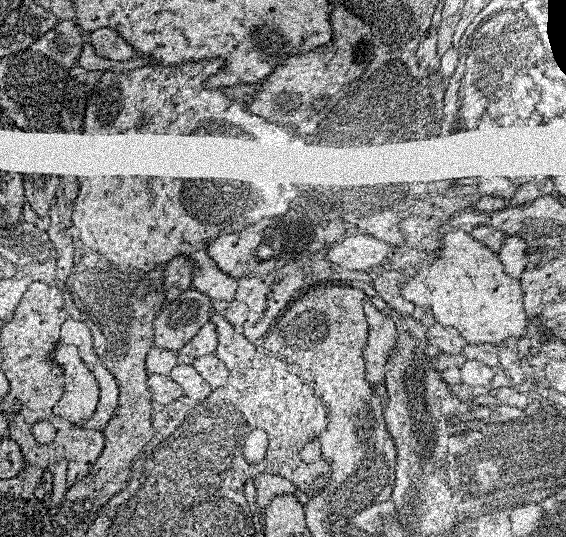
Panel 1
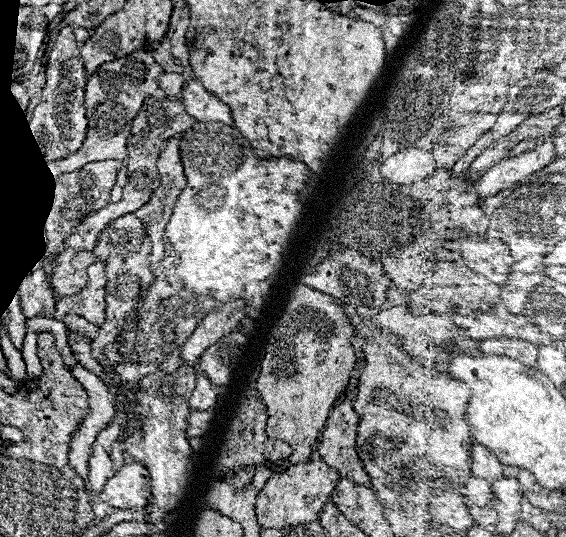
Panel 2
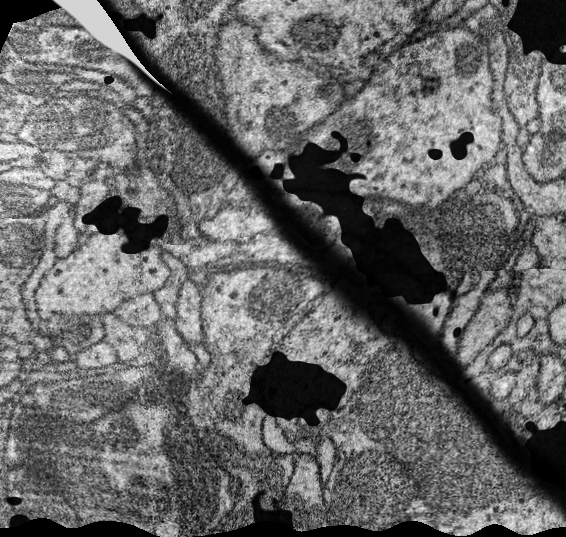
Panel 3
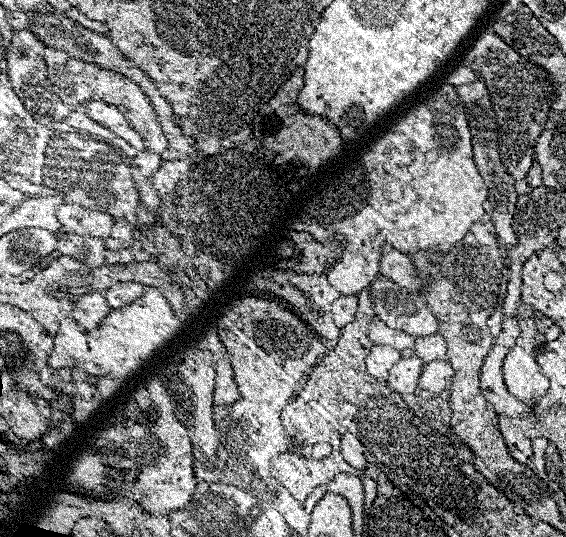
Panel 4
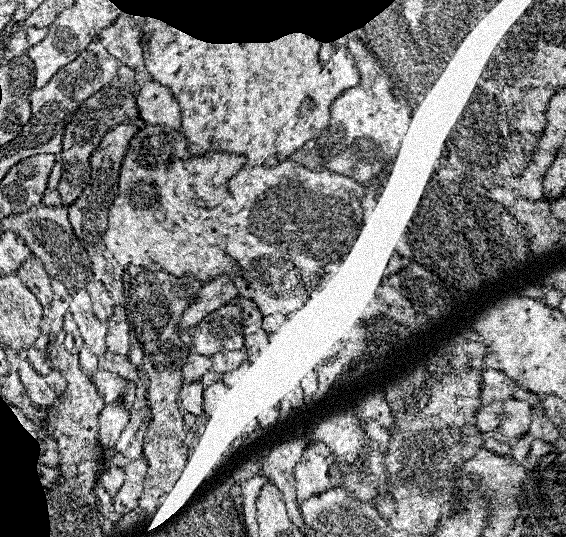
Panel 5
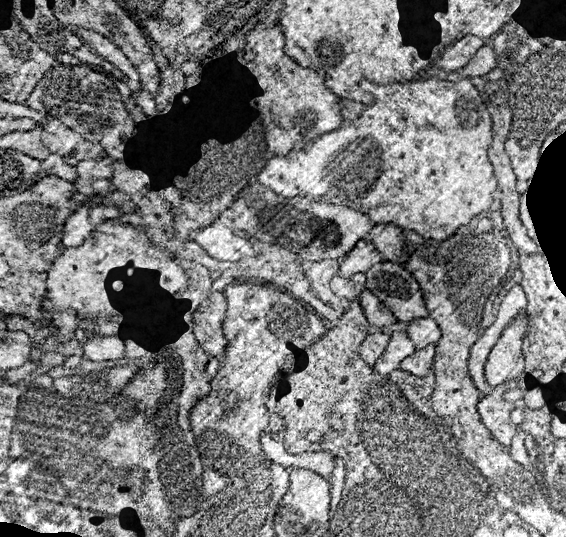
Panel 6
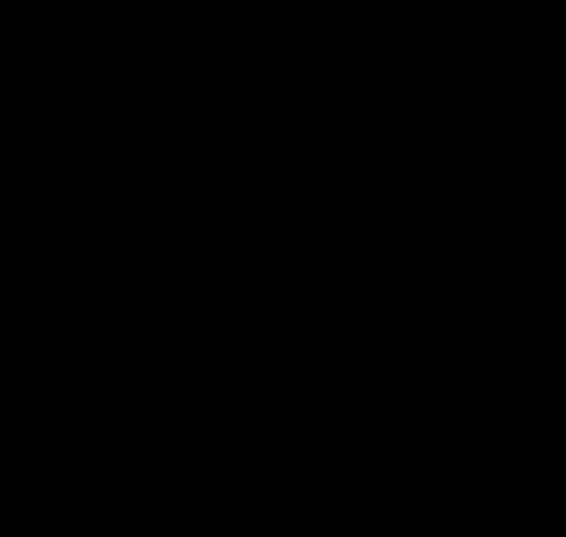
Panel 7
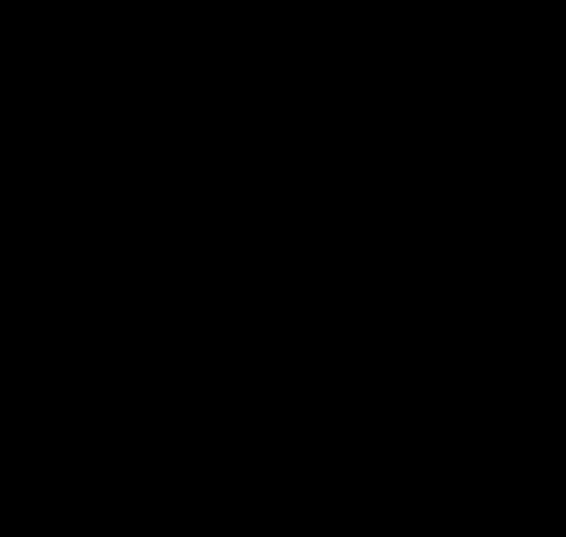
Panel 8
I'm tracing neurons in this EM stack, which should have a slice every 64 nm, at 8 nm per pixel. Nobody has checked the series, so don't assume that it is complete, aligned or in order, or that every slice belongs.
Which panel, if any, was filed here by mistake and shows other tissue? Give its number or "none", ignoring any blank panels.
none

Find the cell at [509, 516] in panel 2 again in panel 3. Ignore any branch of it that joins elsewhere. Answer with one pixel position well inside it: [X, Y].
[100, 354]

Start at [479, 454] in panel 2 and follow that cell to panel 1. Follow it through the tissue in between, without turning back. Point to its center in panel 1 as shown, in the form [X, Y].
[447, 340]

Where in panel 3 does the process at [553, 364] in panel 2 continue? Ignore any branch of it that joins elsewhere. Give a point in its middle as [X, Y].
[66, 237]

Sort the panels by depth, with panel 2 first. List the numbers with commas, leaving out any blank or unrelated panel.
2, 5, 4, 1, 6, 3

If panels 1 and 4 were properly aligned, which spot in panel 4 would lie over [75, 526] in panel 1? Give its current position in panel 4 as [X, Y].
[531, 504]

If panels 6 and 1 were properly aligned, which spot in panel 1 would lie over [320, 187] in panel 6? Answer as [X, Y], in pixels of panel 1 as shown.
[244, 207]

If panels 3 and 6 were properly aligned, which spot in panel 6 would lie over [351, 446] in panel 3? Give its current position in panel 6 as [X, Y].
[362, 476]

